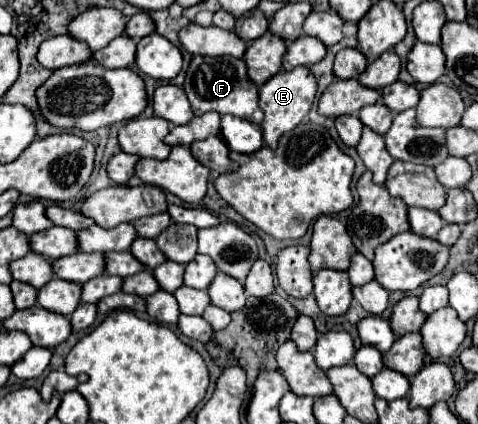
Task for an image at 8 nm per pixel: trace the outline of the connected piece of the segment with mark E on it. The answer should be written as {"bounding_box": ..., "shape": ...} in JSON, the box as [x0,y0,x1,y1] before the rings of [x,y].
{"bounding_box":[259,67,317,149],"shape":[[[295,67],[291,71],[279,71],[259,89],[259,107],[265,113],[261,121],[261,129],[263,129],[263,141],[267,147],[275,149],[281,135],[295,129],[307,117],[315,101],[315,93],[317,93],[317,79],[309,67]]]}

